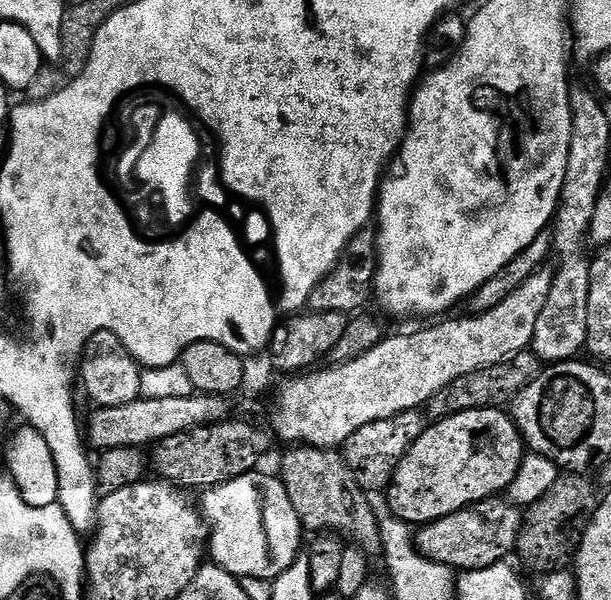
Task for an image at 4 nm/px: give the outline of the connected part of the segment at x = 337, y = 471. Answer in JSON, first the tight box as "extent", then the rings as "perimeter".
{"extent":[281,445,380,553],"perimeter":[[[306,445],[292,446],[283,455],[281,478],[288,490],[289,499],[293,501],[308,532],[338,532],[368,553],[380,550],[380,516],[375,516],[375,511],[367,500],[370,499],[368,492],[355,479],[338,450]]]}

